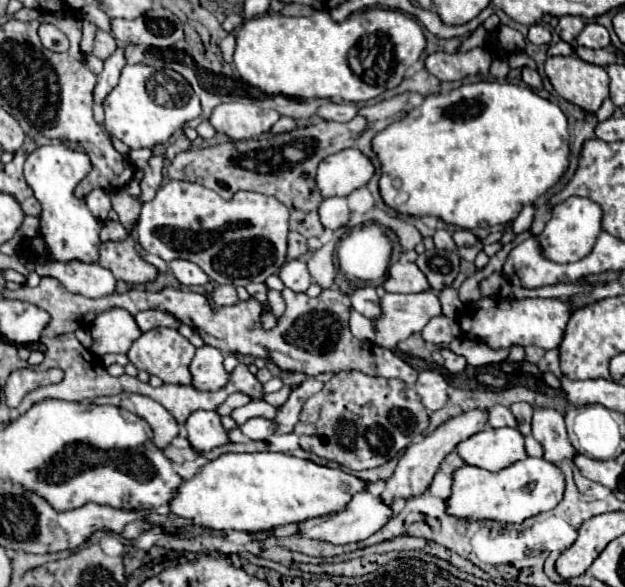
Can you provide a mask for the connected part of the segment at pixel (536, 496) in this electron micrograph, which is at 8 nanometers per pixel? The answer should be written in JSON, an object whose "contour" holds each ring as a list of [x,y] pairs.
{"contour":[[[525,458],[499,472],[487,472],[483,468],[465,464],[453,470],[451,496],[447,498],[447,514],[469,522],[497,520],[501,524],[521,524],[525,518],[553,510],[563,498],[563,490],[565,490],[565,478],[561,470],[555,464],[545,462],[543,458]]]}

